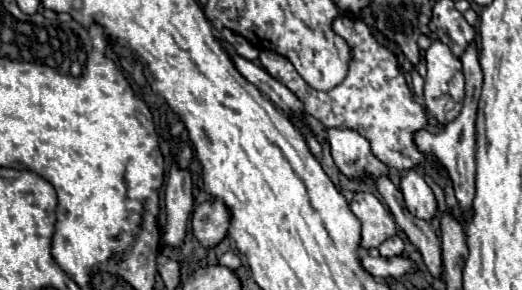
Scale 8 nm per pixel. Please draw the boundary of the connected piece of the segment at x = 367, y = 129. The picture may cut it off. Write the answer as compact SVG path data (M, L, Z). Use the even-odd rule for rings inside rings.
M338 16L334 22L354 22L348 28L352 28L352 34L348 32L344 38L350 42L352 50L352 60L348 64L348 74L346 78L332 90L320 92L312 90L302 76L296 72L296 68L288 62L288 58L272 52L272 50L262 50L258 60L262 68L282 82L286 88L290 88L304 104L304 112L320 120L326 128L350 128L362 134L370 142L372 154L384 162L390 168L396 168L400 172L410 170L410 168L420 168L426 164L424 154L418 150L414 142L414 134L424 130L428 124L426 110L422 104L414 100L412 90L406 84L404 74L400 72L398 58L392 50L382 46L368 30L368 26L362 20L348 18L348 16Z

